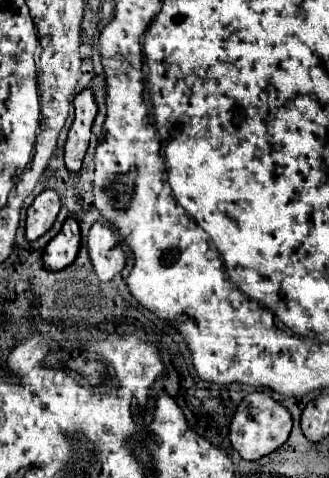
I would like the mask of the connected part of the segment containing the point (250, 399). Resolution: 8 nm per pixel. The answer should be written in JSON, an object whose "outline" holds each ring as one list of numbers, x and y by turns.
{"outline":[[256,390,256,392,250,392,238,404,234,420,230,424,230,442,244,460,258,460,258,458,274,452,276,448,280,448,288,440,290,430,292,430,290,412,280,402,276,402,268,392]]}

